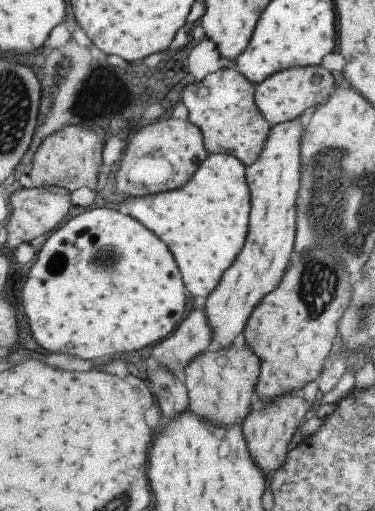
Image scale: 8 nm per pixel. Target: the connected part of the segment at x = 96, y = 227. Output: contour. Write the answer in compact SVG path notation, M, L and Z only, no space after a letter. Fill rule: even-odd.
M115 207L95 208L87 212L75 215L71 219L57 228L49 236L47 243L38 253L38 258L28 271L26 282L24 283L23 305L25 305L26 315L30 323L33 337L37 345L51 351L69 351L73 357L81 357L83 360L91 360L97 357L115 357L121 353L131 353L137 349L143 349L147 345L159 344L168 338L175 327L185 319L187 313L187 289L183 285L183 276L180 270L180 264L177 263L176 256L173 255L171 248L155 232L152 232L144 223L133 216L123 215Z

